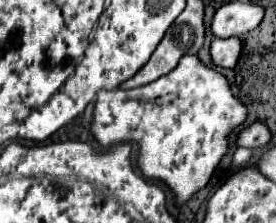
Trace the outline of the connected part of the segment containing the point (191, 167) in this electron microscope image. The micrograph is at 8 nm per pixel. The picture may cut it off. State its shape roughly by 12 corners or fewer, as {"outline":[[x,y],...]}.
{"outline":[[185,55],[149,85],[99,91],[91,133],[139,143],[185,203],[247,109]]}

